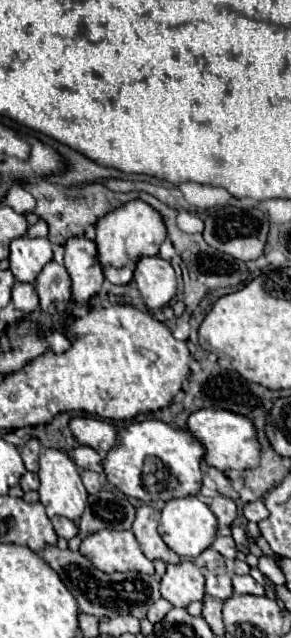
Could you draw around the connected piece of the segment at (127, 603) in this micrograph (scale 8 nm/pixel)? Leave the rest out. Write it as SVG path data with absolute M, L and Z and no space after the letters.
M50 544L40 552L40 556L58 572L62 582L70 588L70 592L78 600L80 610L86 612L86 614L92 614L96 618L132 614L138 620L142 620L142 618L146 618L150 604L154 604L160 598L158 582L152 576L146 576L146 574L140 574L140 572L104 574L104 572L98 572L80 552L60 550L60 548L50 546Z

